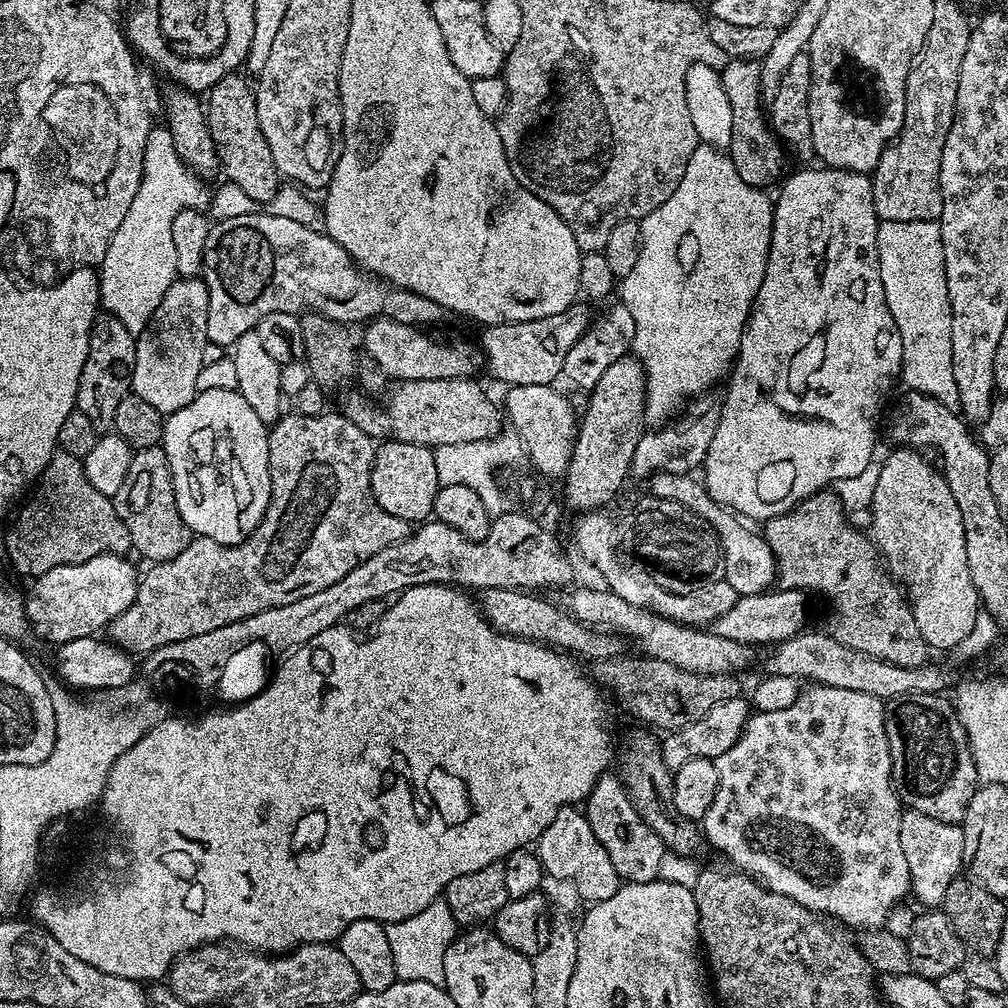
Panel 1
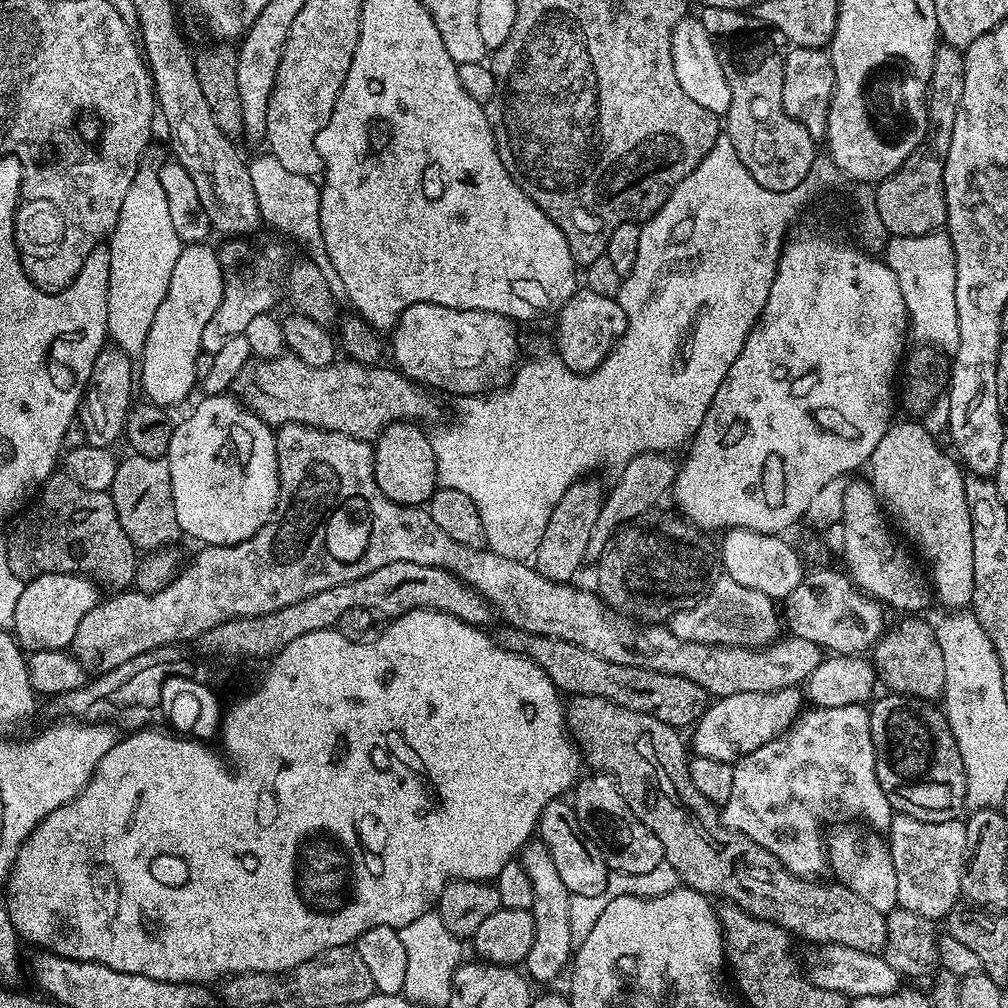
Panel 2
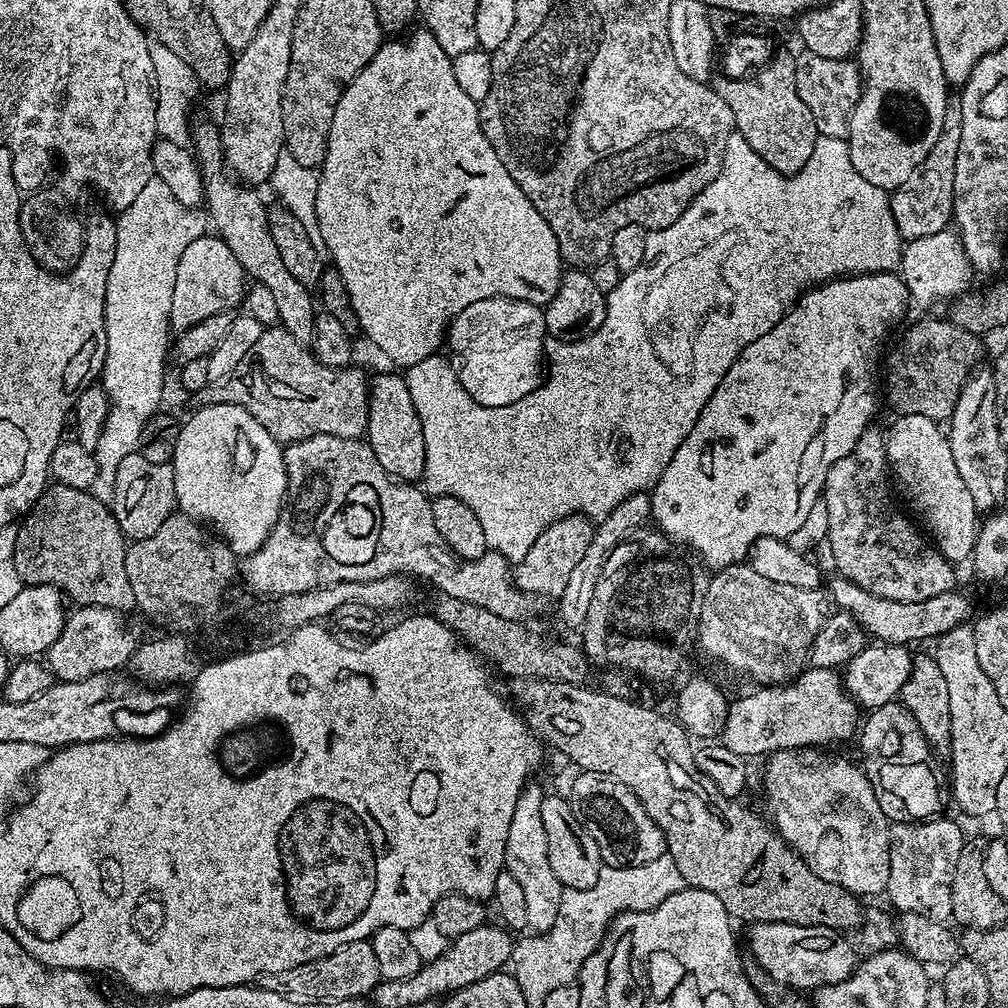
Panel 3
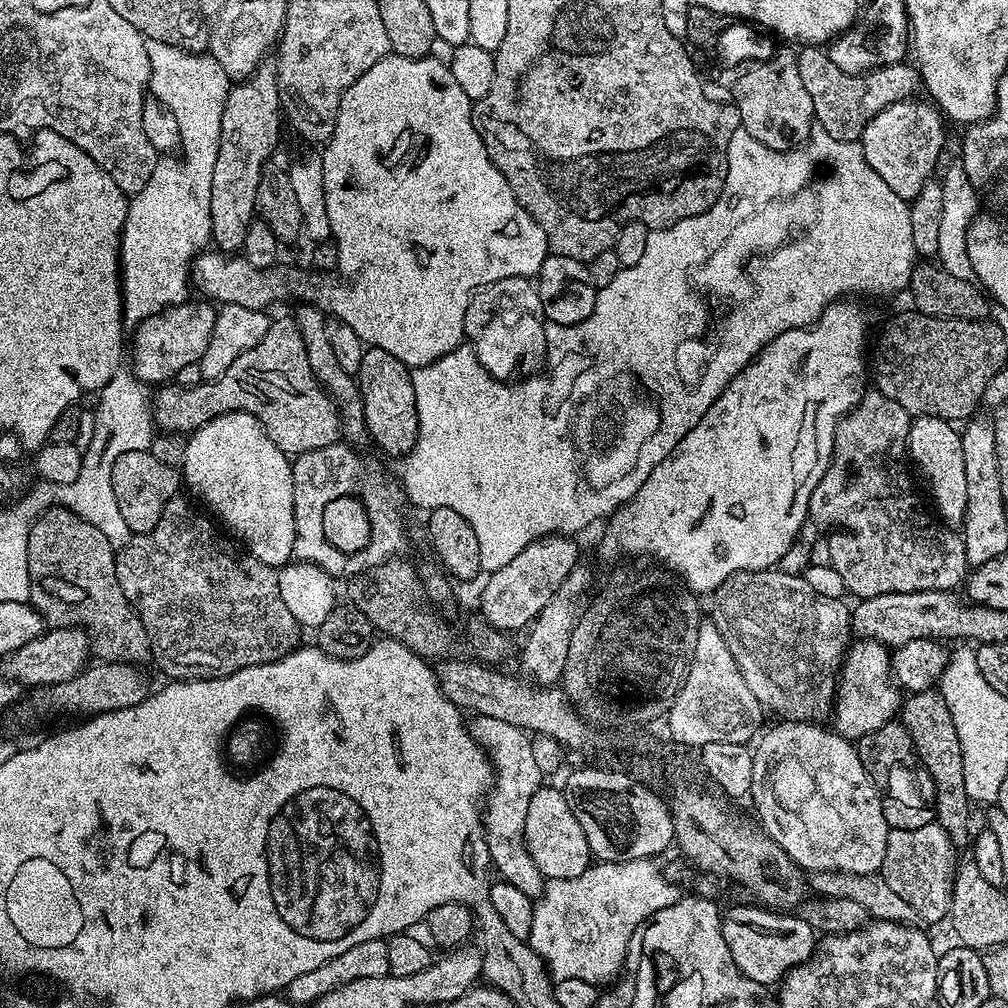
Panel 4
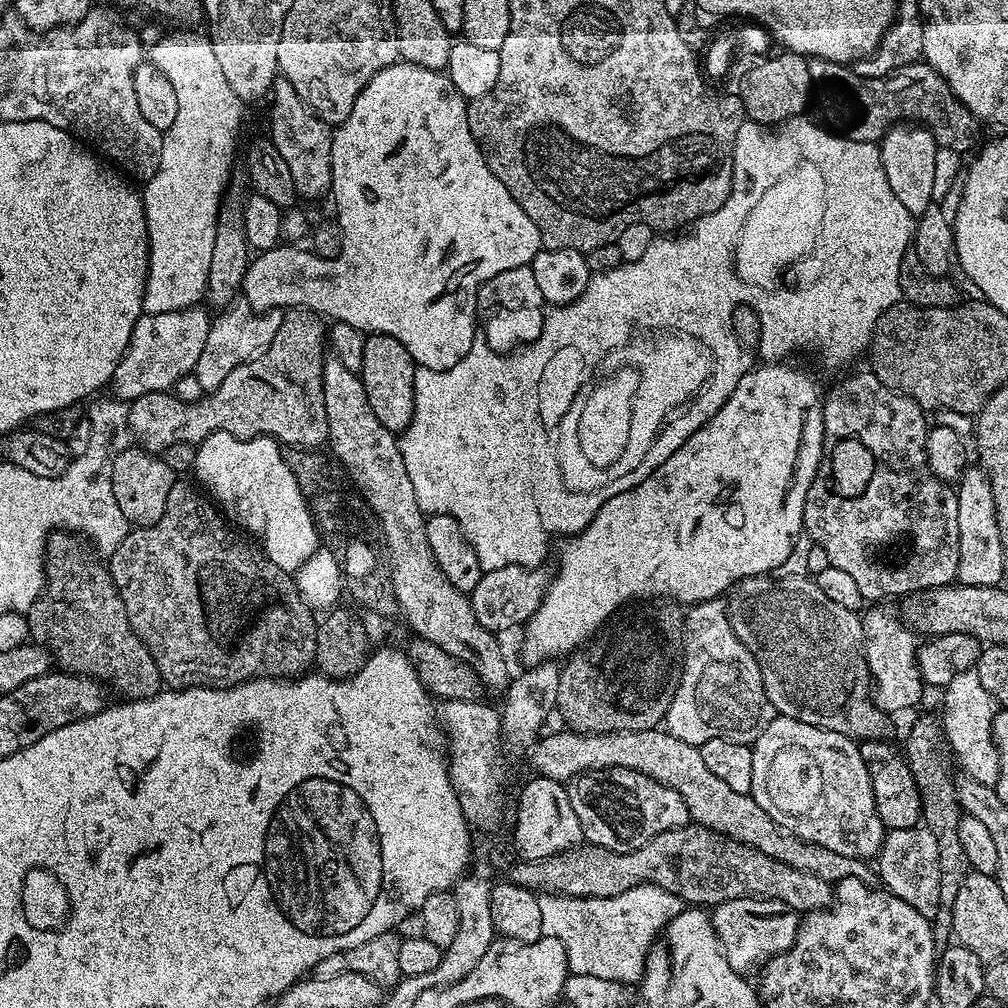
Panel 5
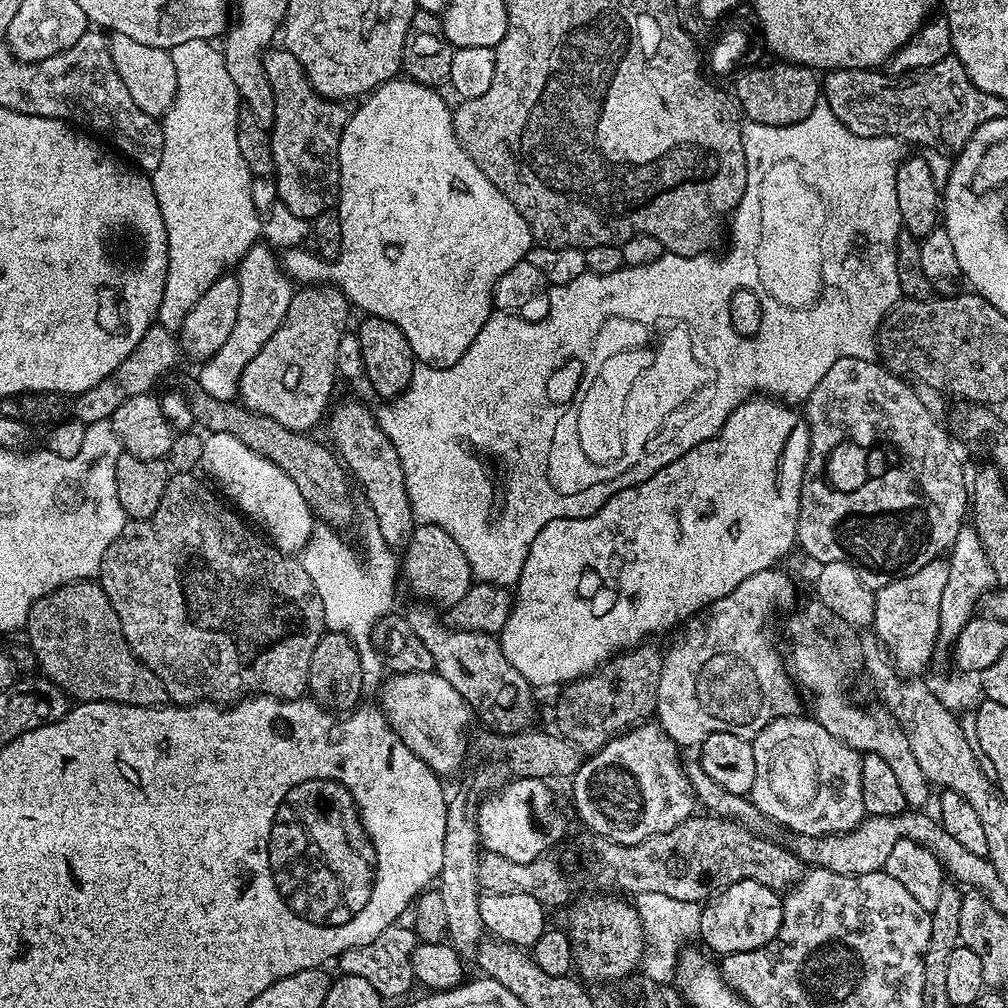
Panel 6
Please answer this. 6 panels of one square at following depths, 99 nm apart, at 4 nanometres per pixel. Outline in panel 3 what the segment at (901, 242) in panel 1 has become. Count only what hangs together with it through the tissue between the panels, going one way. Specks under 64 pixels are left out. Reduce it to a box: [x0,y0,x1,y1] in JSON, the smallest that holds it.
[898,230,974,305]

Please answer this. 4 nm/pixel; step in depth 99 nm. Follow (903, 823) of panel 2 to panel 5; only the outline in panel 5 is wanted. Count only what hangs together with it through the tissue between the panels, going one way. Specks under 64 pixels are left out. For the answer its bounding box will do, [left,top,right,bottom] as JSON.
[878,826,940,917]

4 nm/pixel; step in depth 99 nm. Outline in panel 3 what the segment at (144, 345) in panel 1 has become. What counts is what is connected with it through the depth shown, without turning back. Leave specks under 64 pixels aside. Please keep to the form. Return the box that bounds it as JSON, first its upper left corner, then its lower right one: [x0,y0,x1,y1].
[169,234,246,333]

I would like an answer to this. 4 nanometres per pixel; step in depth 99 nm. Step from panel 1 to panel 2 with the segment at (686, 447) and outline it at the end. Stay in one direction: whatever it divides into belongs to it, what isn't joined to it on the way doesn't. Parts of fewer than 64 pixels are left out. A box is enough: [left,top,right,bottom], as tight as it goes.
[585,452,678,562]

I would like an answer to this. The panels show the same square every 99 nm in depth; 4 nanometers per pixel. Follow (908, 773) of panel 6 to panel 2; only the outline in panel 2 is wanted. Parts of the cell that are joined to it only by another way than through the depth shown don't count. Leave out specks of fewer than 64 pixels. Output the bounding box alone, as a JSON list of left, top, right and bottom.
[666,574,782,648]

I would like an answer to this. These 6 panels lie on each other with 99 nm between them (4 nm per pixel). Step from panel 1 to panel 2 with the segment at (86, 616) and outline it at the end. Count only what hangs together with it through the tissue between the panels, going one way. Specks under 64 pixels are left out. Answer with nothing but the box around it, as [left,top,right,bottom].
[11,572,102,654]

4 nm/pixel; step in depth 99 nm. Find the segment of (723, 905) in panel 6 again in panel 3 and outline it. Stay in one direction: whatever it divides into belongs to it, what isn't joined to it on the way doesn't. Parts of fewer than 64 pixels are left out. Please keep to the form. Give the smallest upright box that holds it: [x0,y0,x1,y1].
[747,922,858,990]

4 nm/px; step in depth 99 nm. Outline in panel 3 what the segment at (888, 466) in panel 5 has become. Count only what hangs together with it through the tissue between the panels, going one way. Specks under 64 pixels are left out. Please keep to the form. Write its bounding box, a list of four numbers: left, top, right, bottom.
[822,426,957,602]

